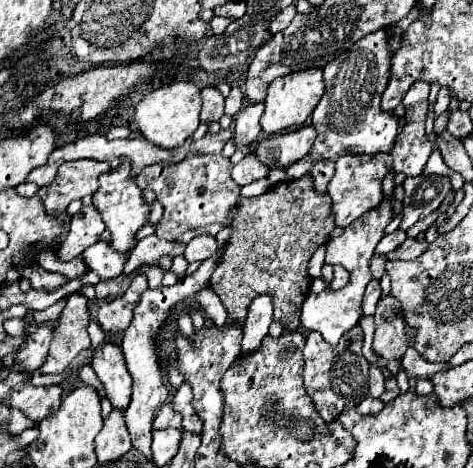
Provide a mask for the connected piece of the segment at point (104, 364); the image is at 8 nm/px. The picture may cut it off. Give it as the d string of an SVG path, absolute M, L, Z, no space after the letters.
M103 344L95 352L91 368L97 372L99 380L105 384L107 400L111 402L111 406L125 412L125 406L129 406L133 380L125 366L121 348L115 344Z

